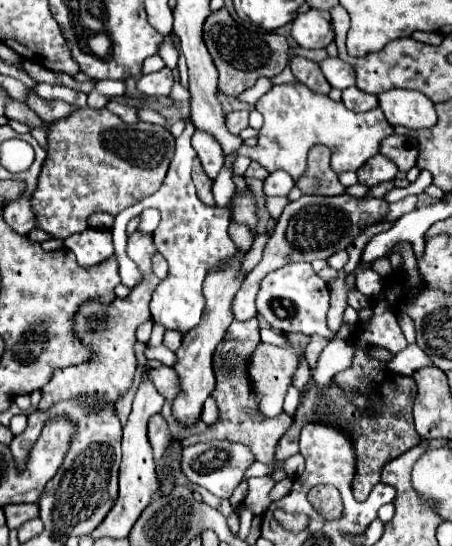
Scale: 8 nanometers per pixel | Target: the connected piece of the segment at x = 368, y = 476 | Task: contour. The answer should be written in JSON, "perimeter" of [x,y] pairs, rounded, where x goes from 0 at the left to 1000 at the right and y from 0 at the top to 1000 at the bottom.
{"perimeter":[[[852,679],[856,694],[838,705],[838,749],[830,753],[830,760],[812,764],[803,760],[781,738],[777,731],[763,723],[763,716],[754,709],[746,709],[737,698],[728,698],[719,709],[706,709],[697,701],[697,694],[684,698],[684,712],[670,720],[670,734],[648,764],[648,778],[644,786],[635,786],[635,793],[626,797],[626,804],[613,815],[613,844],[631,841],[639,833],[662,830],[662,789],[670,778],[679,775],[715,775],[715,778],[732,778],[732,782],[750,782],[754,789],[768,789],[768,797],[781,808],[781,822],[785,822],[785,837],[790,837],[790,863],[785,863],[785,877],[781,877],[781,907],[790,918],[808,918],[825,896],[825,888],[838,885],[838,870],[843,859],[856,844],[892,833],[896,826],[905,826],[909,819],[936,811],[940,804],[923,797],[918,782],[914,782],[914,734],[923,723],[923,709],[914,690],[896,690],[896,687],[878,687],[869,679]]]}

